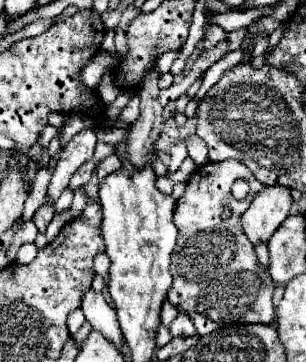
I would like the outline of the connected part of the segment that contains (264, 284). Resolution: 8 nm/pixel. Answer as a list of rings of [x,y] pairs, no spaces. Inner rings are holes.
[[[222,161],[222,163],[206,163],[194,171],[190,177],[184,195],[176,201],[176,211],[174,211],[174,225],[178,227],[178,241],[172,253],[172,277],[174,283],[168,291],[168,301],[178,307],[178,311],[184,311],[190,315],[194,321],[196,333],[198,335],[208,335],[224,325],[230,323],[272,323],[276,313],[274,313],[274,303],[272,303],[272,293],[274,293],[274,281],[270,273],[258,263],[256,251],[252,243],[248,241],[246,233],[242,231],[240,217],[242,213],[250,207],[254,195],[262,189],[264,185],[252,177],[248,167],[244,167],[240,161]],[[236,179],[246,179],[250,185],[250,193],[244,201],[234,199],[232,195],[232,185]],[[228,205],[232,209],[232,217],[228,221],[220,219],[222,207]]]

